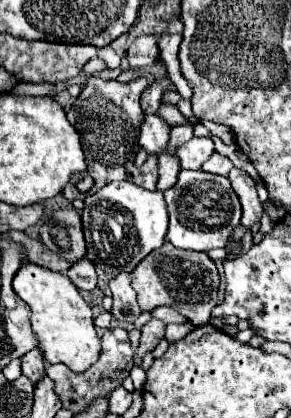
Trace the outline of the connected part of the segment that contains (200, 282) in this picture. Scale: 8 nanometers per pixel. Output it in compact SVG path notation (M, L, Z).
M165 242L161 250L153 250L153 254L147 254L145 260L137 264L131 272L131 286L137 292L141 310L151 312L157 306L171 306L195 326L201 326L209 322L211 308L217 304L219 274L207 252L177 250L171 242Z

